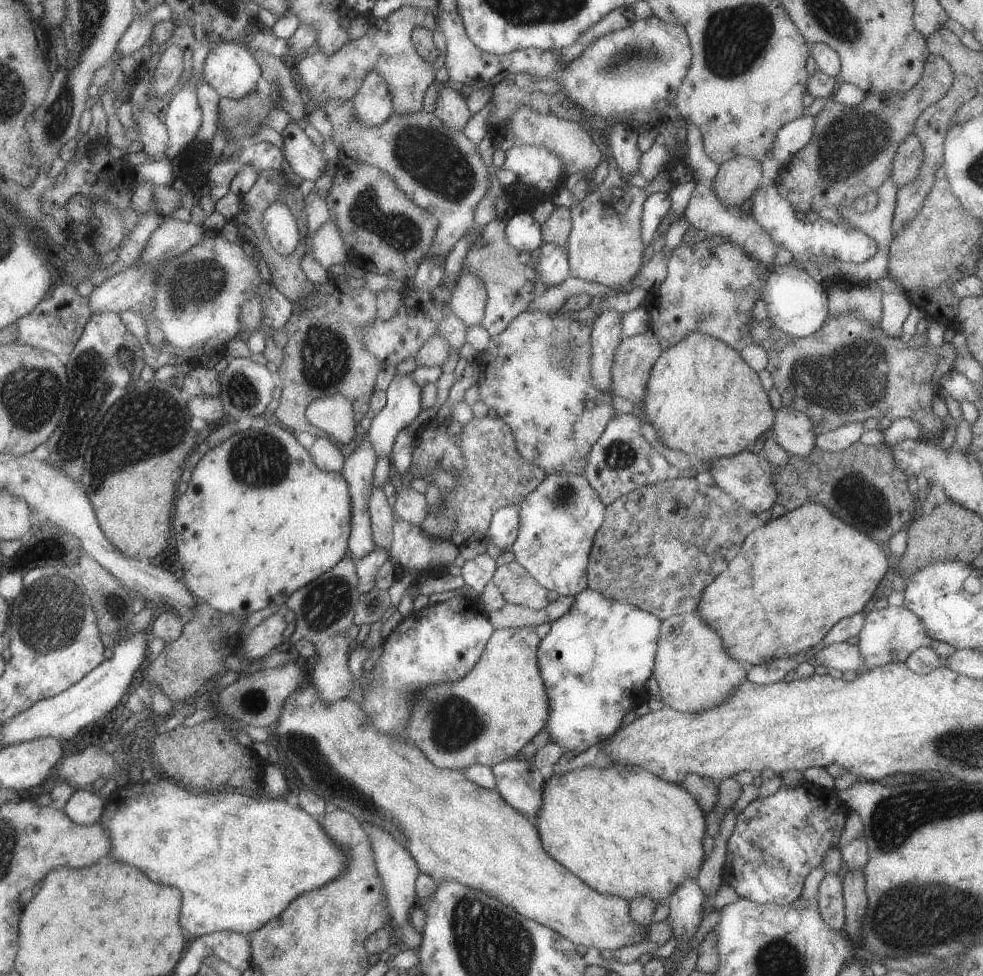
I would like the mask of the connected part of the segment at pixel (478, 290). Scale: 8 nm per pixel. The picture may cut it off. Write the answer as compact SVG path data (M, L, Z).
M463 269L446 304L447 308L469 327L480 325L485 304L486 289L481 280L469 269Z

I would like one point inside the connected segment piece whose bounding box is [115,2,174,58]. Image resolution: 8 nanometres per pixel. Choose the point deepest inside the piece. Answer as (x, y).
(139, 30)

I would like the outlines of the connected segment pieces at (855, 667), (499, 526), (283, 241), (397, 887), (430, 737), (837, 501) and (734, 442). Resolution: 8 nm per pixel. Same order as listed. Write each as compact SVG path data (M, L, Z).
M845 642L823 646L821 650L817 650L813 654L811 663L841 672L852 670L858 673L865 668L864 661L860 658L856 646L851 646Z
M518 506L499 508L492 515L485 541L501 550L508 550L515 541L517 526Z
M279 202L268 205L260 224L270 248L276 254L285 257L295 251L298 244L297 226L286 205Z
M361 820L359 822L372 851L376 874L379 876L381 884L383 884L383 892L385 892L385 898L387 898L391 924L394 928L399 928L399 934L401 934L399 940L409 950L415 950L417 952L420 948L421 933L413 930L413 926L411 926L410 920L407 917L409 906L413 902L415 903L416 898L415 878L419 874L417 864L415 864L415 860L411 858L407 850L395 842L391 834L388 834L381 828L375 827L369 822Z
M530 627L495 629L492 636L487 640L479 661L471 668L471 671L466 676L463 676L461 680L455 683L427 686L424 690L421 690L412 697L411 717L406 725L405 734L414 742L414 746L423 754L424 758L427 758L428 762L431 762L431 764L439 769L450 770L461 770L473 764L493 767L504 759L511 759L511 756L515 756L521 748L540 732L541 728L545 727L548 720L548 703L536 658L536 651L540 640L534 631L534 628Z
M856 441L835 453L814 447L805 457L789 455L786 466L771 466L770 472L776 503L786 512L804 503L821 504L838 520L881 545L885 545L899 528L907 528L907 524L919 514L918 505L905 482L907 476L894 464L885 443L864 446Z
M699 332L689 334L661 352L646 381L642 403L643 422L653 428L663 446L683 455L695 456L695 460L699 461L713 461L746 451L747 445L770 430L774 422L775 411L769 404L767 392L761 387L757 373L734 349Z

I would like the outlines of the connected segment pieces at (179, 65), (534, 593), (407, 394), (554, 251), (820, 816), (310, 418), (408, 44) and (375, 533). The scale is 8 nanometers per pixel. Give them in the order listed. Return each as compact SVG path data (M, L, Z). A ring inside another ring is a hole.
M170 46L161 53L153 73L152 87L157 95L163 95L175 89L183 71L183 54L177 46Z
M517 562L497 567L490 582L501 592L505 603L535 611L542 610L548 604L547 591L536 584Z
M395 374L385 393L387 403L375 413L366 434L377 458L390 458L396 434L421 412L422 388L411 376Z
M543 243L539 248L539 255L539 262L534 261L534 272L546 287L560 284L571 274L565 249Z
M780 784L775 793L750 801L743 811L736 815L733 833L725 842L728 858L724 864L723 884L733 888L737 896L759 904L785 906L797 899L801 894L805 877L813 868L821 866L823 854L827 848L837 844L844 827L843 822L846 822L845 808L837 800L834 789L828 792L828 798L831 799L831 806L815 788L807 790L803 786Z
M338 393L311 402L305 408L304 418L333 442L348 444L355 434L352 405Z
M401 6L385 17L375 17L372 24L361 38L348 40L336 52L327 55L322 51L315 54L302 55L298 58L299 88L308 107L323 107L328 101L347 101L360 88L367 71L374 69L383 79L392 103L392 113L405 115L422 111L423 92L435 83L435 73L444 66L446 48L444 39L436 24L435 12ZM415 28L425 28L432 35L432 42L437 56L427 61L422 60L413 47L411 36Z
M372 486L366 505L372 540L376 549L389 549L392 540L392 525L394 513L389 508L382 488Z

